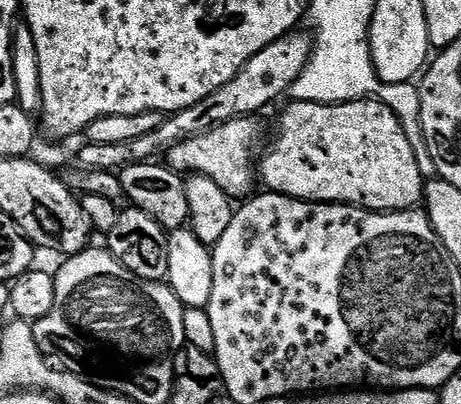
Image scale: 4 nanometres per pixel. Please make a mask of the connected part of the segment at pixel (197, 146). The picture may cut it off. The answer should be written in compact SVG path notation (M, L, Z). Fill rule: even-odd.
M255 116L235 117L233 121L214 126L208 133L186 138L182 143L167 150L168 168L181 175L201 173L214 179L214 183L218 183L218 187L228 194L229 198L247 198L253 192L251 191L252 177L254 181L252 148L260 141L260 125L256 121L259 120Z

